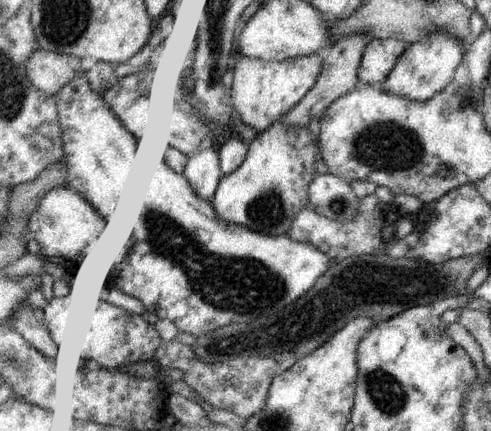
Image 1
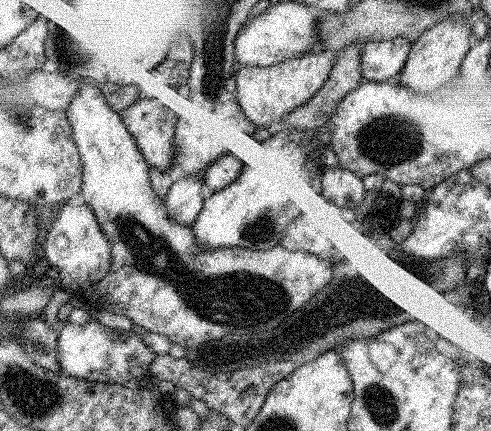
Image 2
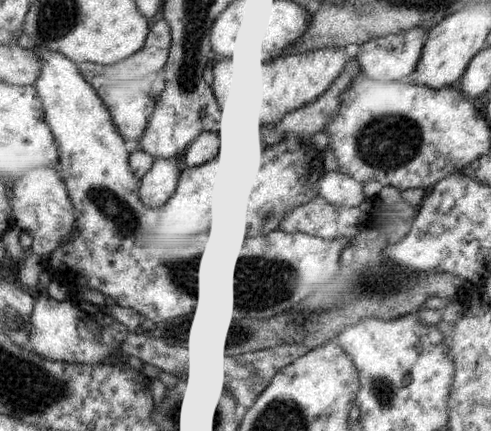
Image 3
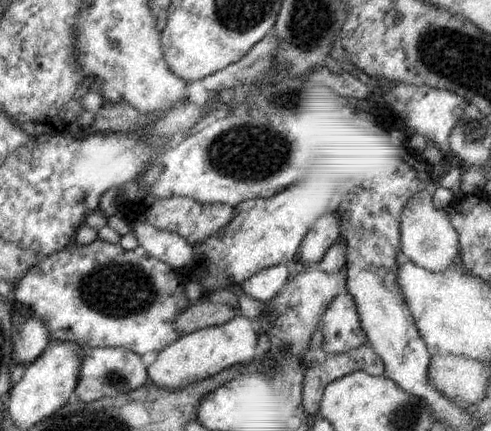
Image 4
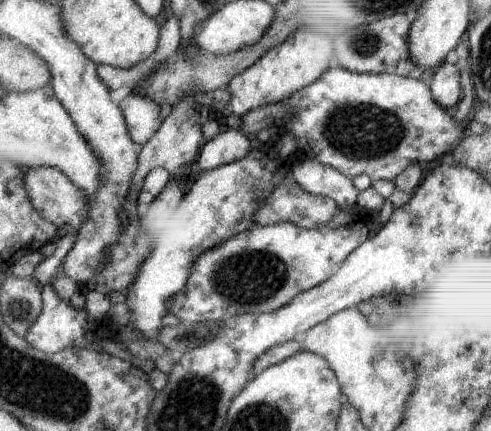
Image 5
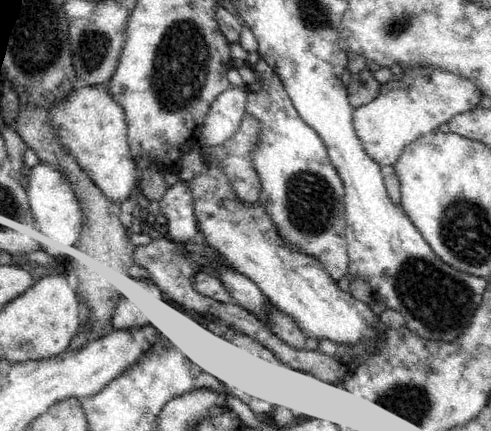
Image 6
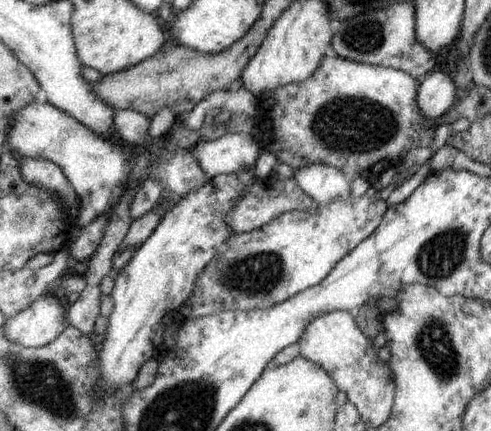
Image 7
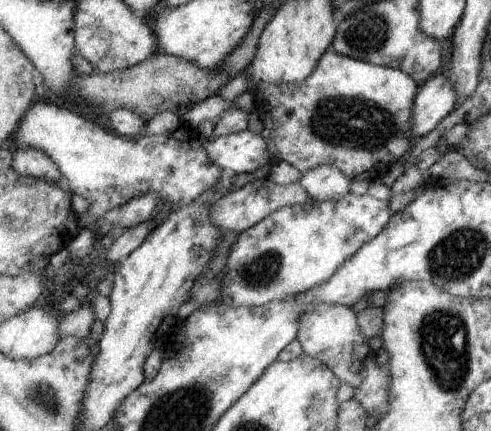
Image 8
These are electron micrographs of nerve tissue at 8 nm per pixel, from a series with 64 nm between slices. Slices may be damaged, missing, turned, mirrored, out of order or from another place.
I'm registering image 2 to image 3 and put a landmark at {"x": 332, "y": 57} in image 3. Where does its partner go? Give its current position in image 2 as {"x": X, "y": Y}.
{"x": 328, "y": 58}

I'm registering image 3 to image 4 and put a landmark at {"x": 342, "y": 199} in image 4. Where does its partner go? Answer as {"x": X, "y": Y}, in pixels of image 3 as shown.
{"x": 128, "y": 232}

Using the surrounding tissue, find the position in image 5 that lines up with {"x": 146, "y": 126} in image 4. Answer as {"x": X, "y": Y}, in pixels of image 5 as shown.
{"x": 350, "y": 299}

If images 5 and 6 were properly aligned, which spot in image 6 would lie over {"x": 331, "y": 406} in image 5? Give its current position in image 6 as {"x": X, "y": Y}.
{"x": 451, "y": 141}

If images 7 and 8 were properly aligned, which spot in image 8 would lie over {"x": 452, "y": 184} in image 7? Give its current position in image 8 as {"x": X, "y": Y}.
{"x": 457, "y": 190}

